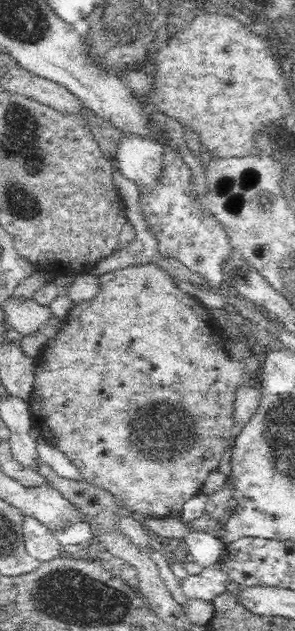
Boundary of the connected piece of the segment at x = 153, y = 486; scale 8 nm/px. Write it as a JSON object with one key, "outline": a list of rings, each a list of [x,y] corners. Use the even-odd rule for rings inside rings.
{"outline":[[[156,263],[130,266],[111,271],[99,278],[101,291],[91,301],[77,303],[62,319],[57,333],[44,338],[44,347],[35,359],[33,391],[28,399],[33,426],[47,442],[56,446],[76,465],[85,482],[94,483],[109,490],[124,503],[124,512],[140,519],[149,517],[180,518],[183,505],[199,493],[211,471],[217,470],[223,457],[231,450],[234,425],[234,401],[237,388],[252,382],[244,362],[230,357],[222,334],[217,330],[216,320],[208,309],[190,294],[176,286],[175,279]]]}

